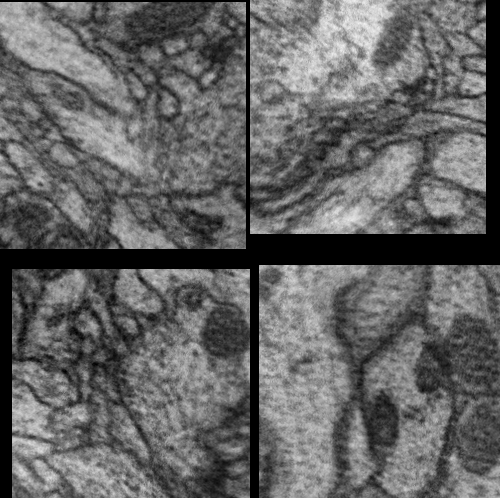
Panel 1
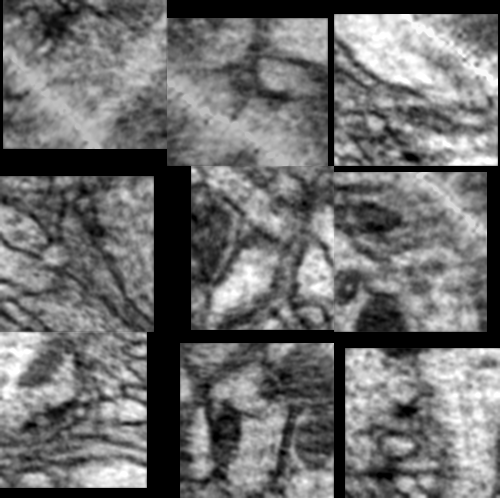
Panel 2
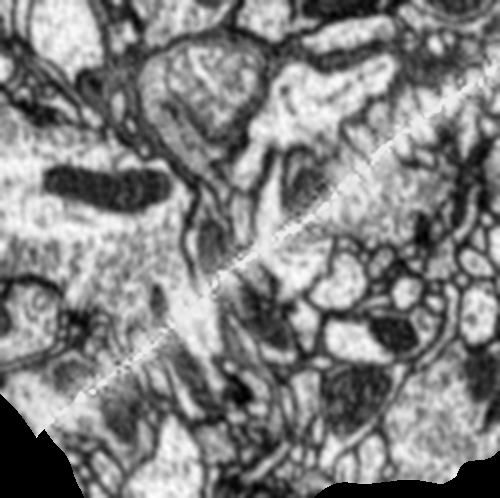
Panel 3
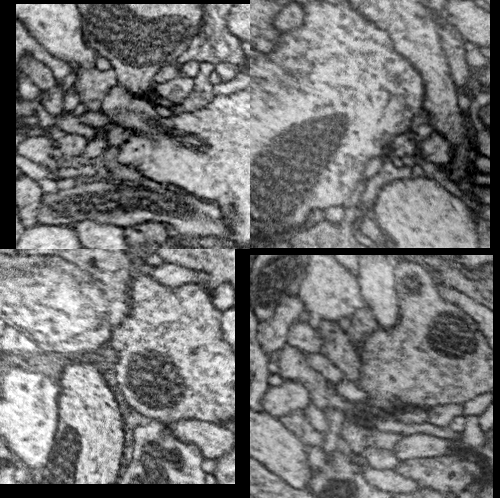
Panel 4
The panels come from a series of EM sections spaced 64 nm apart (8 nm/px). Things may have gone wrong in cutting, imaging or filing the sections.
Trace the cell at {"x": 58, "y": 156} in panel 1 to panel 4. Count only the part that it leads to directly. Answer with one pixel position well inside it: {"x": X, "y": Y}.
{"x": 96, "y": 148}

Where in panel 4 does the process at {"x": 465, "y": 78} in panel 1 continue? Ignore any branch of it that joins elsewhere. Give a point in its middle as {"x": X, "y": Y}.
{"x": 436, "y": 148}

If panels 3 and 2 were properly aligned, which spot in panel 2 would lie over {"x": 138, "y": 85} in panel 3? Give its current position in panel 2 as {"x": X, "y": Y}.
{"x": 220, "y": 69}

